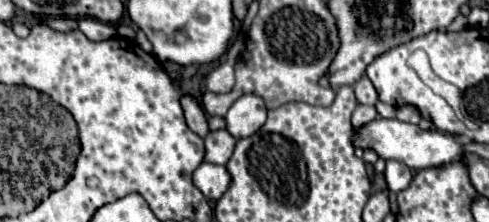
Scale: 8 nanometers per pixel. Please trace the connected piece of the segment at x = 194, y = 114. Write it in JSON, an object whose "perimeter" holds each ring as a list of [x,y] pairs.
{"perimeter":[[[182,95],[180,97],[182,109],[184,109],[184,117],[186,117],[186,125],[200,137],[206,137],[208,133],[208,123],[206,123],[206,113],[202,109],[202,105],[192,97],[192,95]]]}

